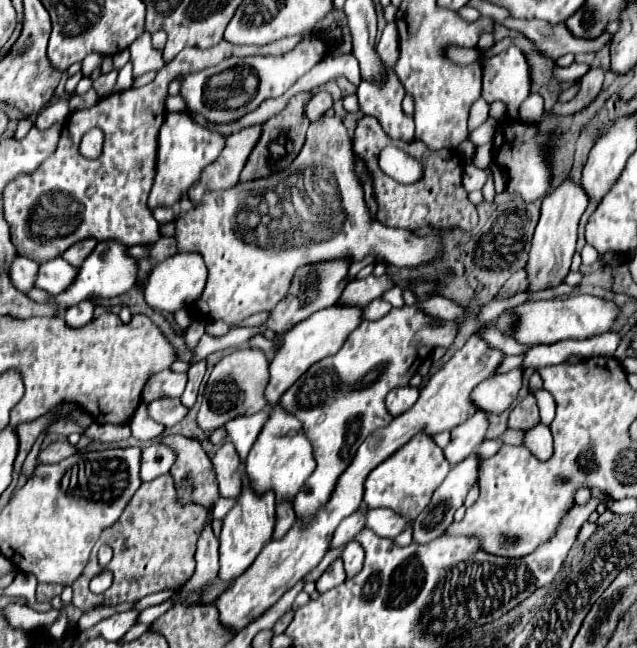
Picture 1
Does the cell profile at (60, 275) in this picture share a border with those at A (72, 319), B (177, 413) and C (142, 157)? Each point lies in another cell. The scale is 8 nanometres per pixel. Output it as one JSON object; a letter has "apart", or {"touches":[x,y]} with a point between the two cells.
{"A":"apart","B":"apart","C":{"touches":[50,260]}}

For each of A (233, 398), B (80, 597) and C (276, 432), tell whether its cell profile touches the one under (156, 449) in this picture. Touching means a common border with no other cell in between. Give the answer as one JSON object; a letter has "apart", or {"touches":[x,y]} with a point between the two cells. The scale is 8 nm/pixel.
{"A":"apart","B":{"touches":[155,477]},"C":"apart"}

